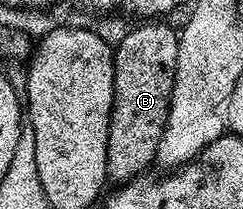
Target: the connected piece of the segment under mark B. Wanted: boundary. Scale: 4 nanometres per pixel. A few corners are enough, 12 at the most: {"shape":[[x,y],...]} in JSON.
{"shape":[[138,22],[114,48],[106,174],[158,159],[179,33]]}

